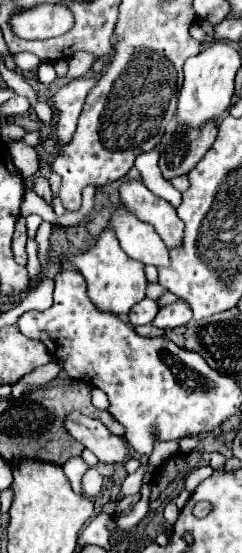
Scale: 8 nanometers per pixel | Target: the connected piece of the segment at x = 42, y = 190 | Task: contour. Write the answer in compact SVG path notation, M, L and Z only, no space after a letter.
M36 176L34 182L36 182L36 184L34 184L34 192L36 192L38 196L42 196L46 202L52 202L52 192L50 192L48 180L42 178L42 176Z

